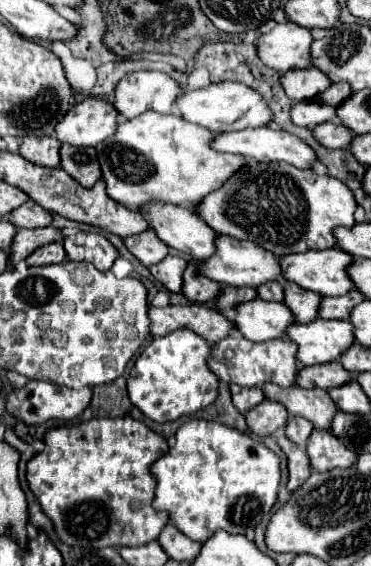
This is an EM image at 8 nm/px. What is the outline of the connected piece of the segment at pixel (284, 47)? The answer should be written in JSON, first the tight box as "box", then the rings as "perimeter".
{"box":[257,21,313,73],"perimeter":[[[287,21],[283,25],[277,25],[271,33],[261,35],[257,41],[257,51],[267,67],[279,73],[287,73],[313,65],[311,43],[311,29]]]}

